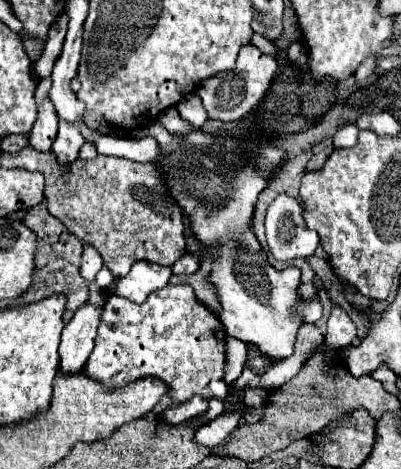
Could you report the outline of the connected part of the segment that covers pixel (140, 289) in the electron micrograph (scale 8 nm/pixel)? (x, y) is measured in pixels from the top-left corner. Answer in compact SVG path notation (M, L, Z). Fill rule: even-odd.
M135 262L127 276L113 280L113 284L107 288L107 294L123 296L131 302L145 302L149 294L163 288L171 278L171 268L157 266L151 262Z

